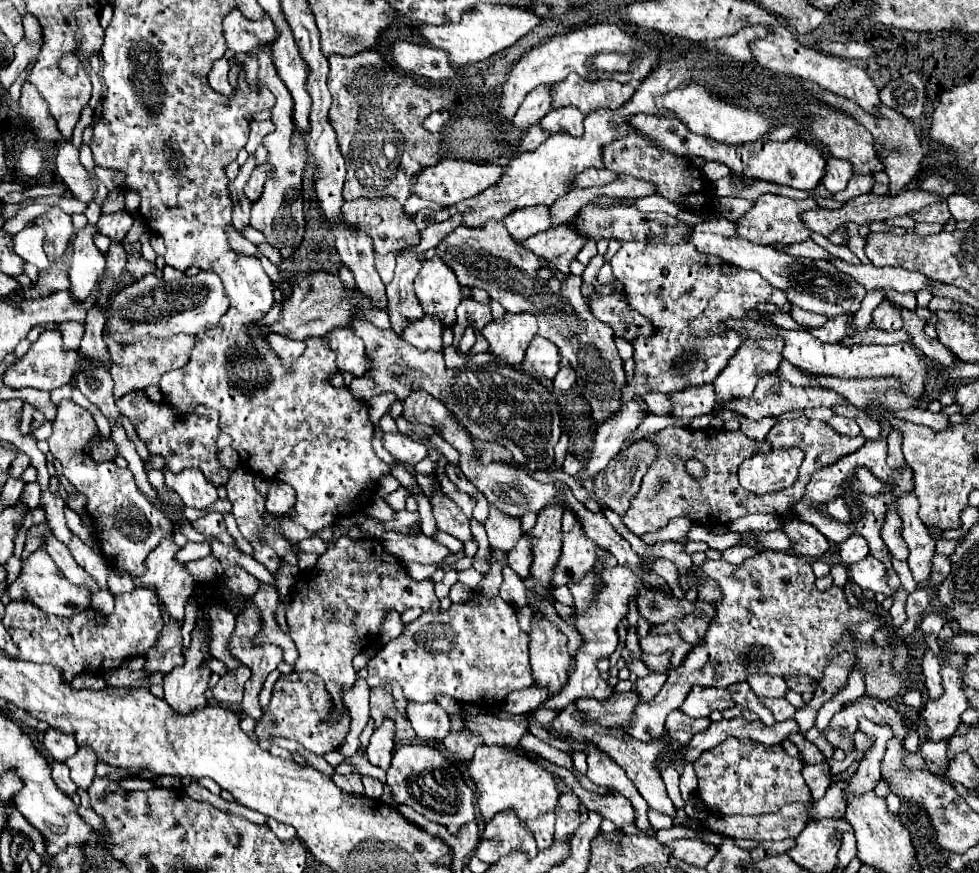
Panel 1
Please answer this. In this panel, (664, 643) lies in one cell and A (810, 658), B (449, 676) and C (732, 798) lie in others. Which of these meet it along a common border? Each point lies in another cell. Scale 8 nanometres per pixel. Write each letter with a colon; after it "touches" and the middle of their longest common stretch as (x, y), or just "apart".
A: touches (681, 661)
B: apart
C: apart

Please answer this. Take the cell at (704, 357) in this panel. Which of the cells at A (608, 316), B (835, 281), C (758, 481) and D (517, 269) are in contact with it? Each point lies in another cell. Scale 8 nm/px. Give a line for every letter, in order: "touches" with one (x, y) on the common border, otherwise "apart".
A: touches (636, 311)
B: touches (764, 279)
C: apart
D: touches (620, 404)

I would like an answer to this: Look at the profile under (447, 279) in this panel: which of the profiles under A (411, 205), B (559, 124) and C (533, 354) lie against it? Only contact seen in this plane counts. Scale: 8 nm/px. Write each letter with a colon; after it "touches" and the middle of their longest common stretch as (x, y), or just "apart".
A: apart
B: apart
C: apart

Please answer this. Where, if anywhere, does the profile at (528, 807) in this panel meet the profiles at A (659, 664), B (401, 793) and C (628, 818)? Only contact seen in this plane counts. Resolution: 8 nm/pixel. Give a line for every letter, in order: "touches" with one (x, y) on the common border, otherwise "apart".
A: apart
B: touches (476, 801)
C: touches (548, 770)

